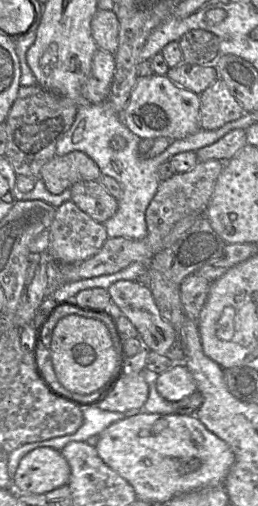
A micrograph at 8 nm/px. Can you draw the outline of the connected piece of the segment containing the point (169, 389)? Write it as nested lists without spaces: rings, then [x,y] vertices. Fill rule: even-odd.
[[[173,363],[156,378],[156,389],[166,400],[176,403],[197,391],[196,382],[184,363]]]

